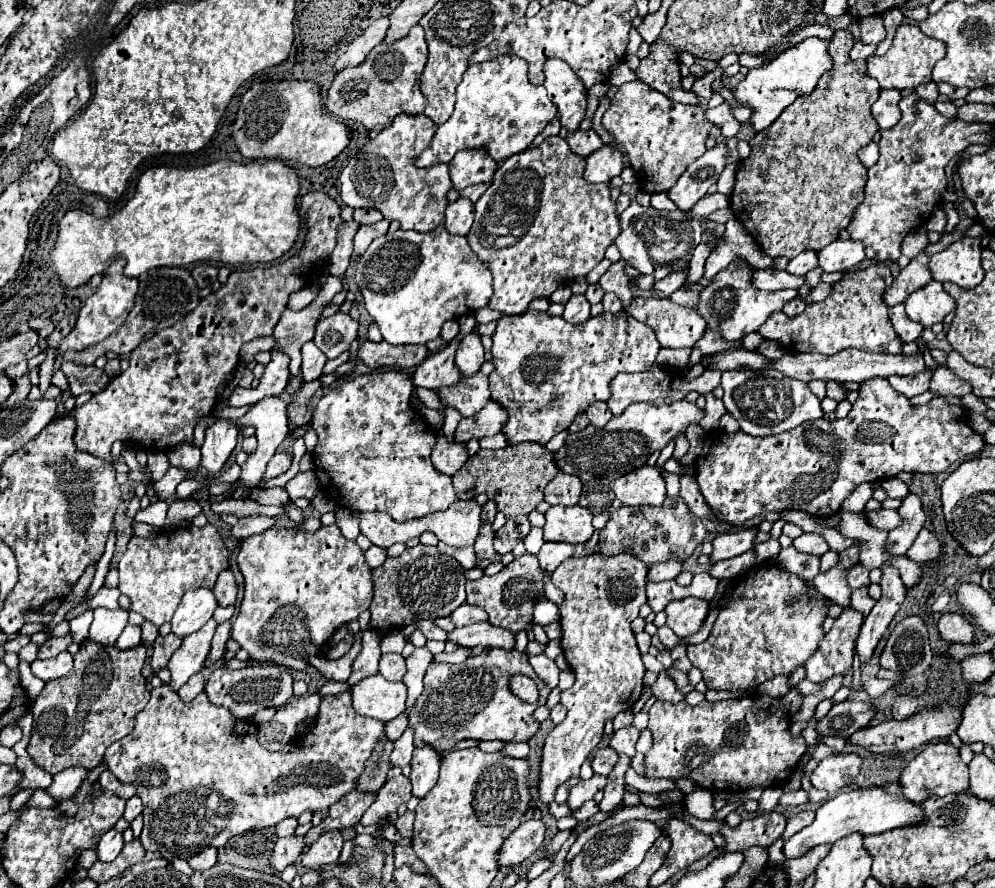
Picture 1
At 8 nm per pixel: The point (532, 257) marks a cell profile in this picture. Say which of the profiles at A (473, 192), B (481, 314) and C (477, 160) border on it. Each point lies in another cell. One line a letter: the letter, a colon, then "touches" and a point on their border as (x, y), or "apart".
A: touches (482, 193)
B: touches (495, 310)
C: touches (494, 172)

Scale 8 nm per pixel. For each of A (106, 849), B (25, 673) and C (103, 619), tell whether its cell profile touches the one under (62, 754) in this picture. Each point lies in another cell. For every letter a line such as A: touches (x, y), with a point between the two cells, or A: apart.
A: apart
B: touches (40, 693)
C: touches (99, 644)

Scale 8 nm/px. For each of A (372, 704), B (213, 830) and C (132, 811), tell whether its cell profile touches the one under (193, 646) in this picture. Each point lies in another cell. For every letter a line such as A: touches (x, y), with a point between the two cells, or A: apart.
A: apart
B: touches (171, 688)
C: apart

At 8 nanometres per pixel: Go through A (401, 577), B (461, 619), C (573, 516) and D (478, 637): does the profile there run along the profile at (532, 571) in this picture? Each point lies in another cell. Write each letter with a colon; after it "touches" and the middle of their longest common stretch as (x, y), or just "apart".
A: touches (465, 590)
B: touches (479, 607)
C: apart
D: touches (501, 627)

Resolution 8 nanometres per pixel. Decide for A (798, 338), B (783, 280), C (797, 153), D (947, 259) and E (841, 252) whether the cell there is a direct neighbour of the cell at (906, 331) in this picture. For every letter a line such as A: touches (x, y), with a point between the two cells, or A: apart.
A: touches (894, 327)
B: apart
C: apart
D: apart
E: apart

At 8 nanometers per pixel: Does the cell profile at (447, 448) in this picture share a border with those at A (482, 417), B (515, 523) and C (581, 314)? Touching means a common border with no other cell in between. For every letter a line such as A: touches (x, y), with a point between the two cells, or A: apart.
A: touches (459, 441)
B: touches (461, 466)
C: apart

